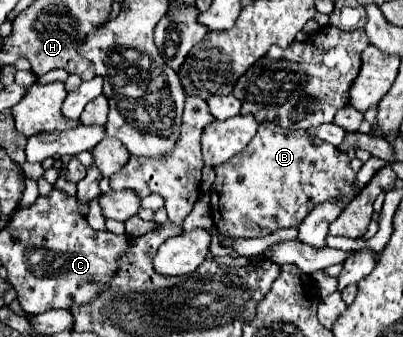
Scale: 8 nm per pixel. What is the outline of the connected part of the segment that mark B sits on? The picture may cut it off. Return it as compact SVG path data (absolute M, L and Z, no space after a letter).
M262 122L256 136L250 144L232 160L216 166L216 180L212 184L212 218L216 226L230 236L242 238L260 238L280 228L298 226L318 204L326 200L346 200L352 202L358 194L356 190L356 172L350 168L350 158L346 152L338 150L324 140L306 136L292 128L282 128L278 124Z

